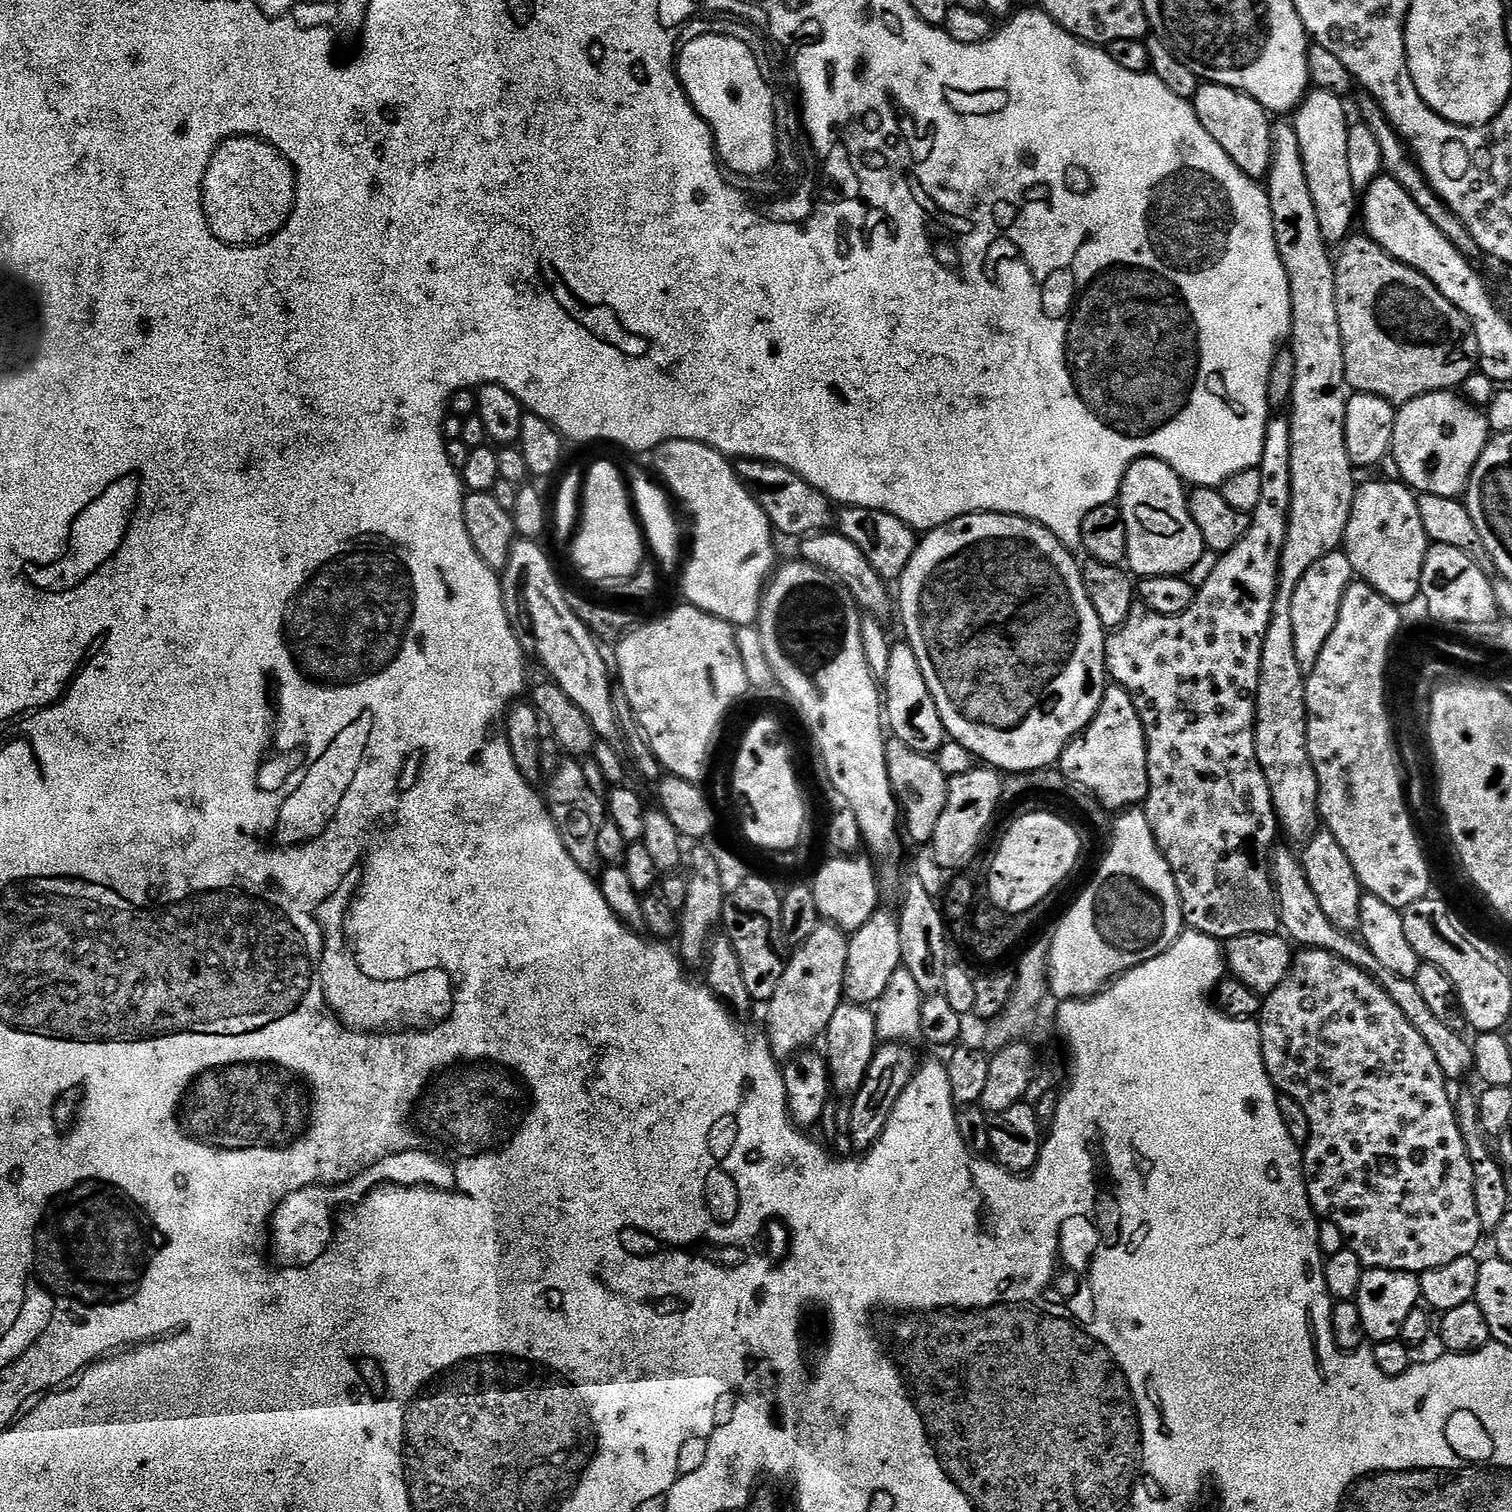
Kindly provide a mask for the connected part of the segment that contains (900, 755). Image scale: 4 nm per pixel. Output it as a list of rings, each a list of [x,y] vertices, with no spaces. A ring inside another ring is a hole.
[[[895,738],[886,743],[886,766],[890,774],[892,792],[896,795],[896,803],[903,812],[903,827],[917,840],[920,846],[931,845],[934,829],[938,827],[938,818],[942,818],[942,810],[946,810],[948,797],[949,773],[944,773],[942,765],[936,761],[935,755],[918,750],[910,750],[906,742]]]

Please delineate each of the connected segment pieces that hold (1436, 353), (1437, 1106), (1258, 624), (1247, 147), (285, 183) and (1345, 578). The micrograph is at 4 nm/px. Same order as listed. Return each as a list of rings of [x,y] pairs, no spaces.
[[[1367,234],[1359,235],[1360,236],[1349,235],[1347,237],[1349,240],[1340,248],[1340,256],[1338,252],[1334,260],[1336,265],[1336,310],[1338,312],[1338,330],[1340,331],[1342,346],[1344,347],[1345,385],[1347,385],[1353,393],[1366,396],[1380,396],[1396,406],[1405,404],[1408,400],[1418,398],[1422,394],[1459,389],[1461,385],[1463,385],[1464,379],[1466,379],[1467,376],[1473,375],[1478,368],[1475,359],[1468,360],[1468,348],[1470,352],[1470,345],[1474,340],[1468,319],[1418,270],[1414,270],[1410,266],[1398,262],[1390,254],[1386,254],[1372,241],[1371,236]]]
[[[1304,948],[1293,955],[1292,969],[1286,974],[1284,981],[1273,992],[1267,993],[1263,1000],[1258,1023],[1262,1058],[1268,1077],[1277,1093],[1294,1098],[1294,1102],[1298,1102],[1298,1106],[1306,1110],[1306,1118],[1310,1122],[1308,1143],[1303,1145],[1302,1155],[1308,1201],[1317,1217],[1336,1223],[1337,1230],[1344,1235],[1343,1243],[1346,1248],[1358,1256],[1364,1268],[1385,1268],[1419,1274],[1438,1266],[1446,1266],[1446,1262],[1454,1262],[1454,1258],[1473,1255],[1480,1244],[1482,1227],[1479,1208],[1475,1206],[1474,1166],[1468,1156],[1462,1130],[1456,1121],[1454,1100],[1453,1097],[1448,1097],[1449,1085],[1430,1046],[1426,1046],[1426,1038],[1422,1038],[1422,1034],[1418,1034],[1418,1030],[1414,1030],[1414,1026],[1406,1022],[1406,1014],[1402,1014],[1398,1006],[1394,1006],[1394,998],[1390,998],[1381,984],[1377,984],[1358,966],[1320,948]]]
[[[1276,414],[1268,421],[1268,429],[1264,435],[1264,449],[1260,459],[1262,474],[1262,500],[1250,513],[1250,523],[1246,534],[1228,552],[1219,557],[1220,560],[1212,568],[1212,573],[1199,585],[1196,601],[1182,614],[1163,616],[1151,612],[1146,605],[1133,603],[1132,612],[1121,628],[1115,629],[1104,641],[1104,664],[1108,668],[1111,683],[1120,685],[1130,694],[1134,702],[1134,710],[1138,710],[1138,718],[1142,718],[1144,737],[1148,743],[1148,798],[1142,807],[1150,822],[1150,830],[1154,834],[1161,854],[1166,858],[1170,870],[1174,874],[1174,882],[1178,886],[1180,905],[1184,911],[1184,923],[1191,931],[1213,936],[1215,940],[1227,942],[1246,934],[1272,934],[1280,928],[1280,915],[1276,913],[1276,891],[1272,888],[1270,875],[1270,853],[1277,843],[1278,821],[1272,805],[1270,786],[1266,782],[1266,774],[1258,762],[1256,753],[1256,691],[1262,666],[1262,642],[1266,642],[1266,630],[1270,626],[1270,618],[1276,597],[1276,580],[1280,576],[1280,555],[1286,542],[1288,529],[1288,511],[1292,487],[1290,486],[1290,426],[1288,416]]]
[[[1207,82],[1201,83],[1197,87],[1196,95],[1192,97],[1190,103],[1192,109],[1196,111],[1198,122],[1206,130],[1206,134],[1210,134],[1210,138],[1214,138],[1214,142],[1218,142],[1218,146],[1222,146],[1222,150],[1226,150],[1226,154],[1232,159],[1234,166],[1244,172],[1249,179],[1257,182],[1263,181],[1268,175],[1269,162],[1272,161],[1270,116],[1264,111],[1264,107],[1244,92],[1234,90],[1230,86]]]
[[[227,132],[210,149],[207,165],[202,168],[200,175],[201,213],[209,228],[209,235],[231,251],[257,251],[270,246],[275,236],[287,233],[288,223],[295,219],[295,207],[302,194],[301,174],[302,166],[296,165],[296,158],[286,152],[282,134],[275,137],[271,133]]]
[[[1337,550],[1326,554],[1326,558],[1318,558],[1310,570],[1306,570],[1302,582],[1298,582],[1298,590],[1294,590],[1294,600],[1290,602],[1290,622],[1294,628],[1296,657],[1305,669],[1316,665],[1318,654],[1322,654],[1322,646],[1326,646],[1326,638],[1338,622],[1342,594],[1353,579],[1350,558],[1343,550]]]

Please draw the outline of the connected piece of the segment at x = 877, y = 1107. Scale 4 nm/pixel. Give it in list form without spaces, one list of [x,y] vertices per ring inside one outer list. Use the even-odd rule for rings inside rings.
[[[886,1042],[879,1045],[861,1088],[853,1095],[850,1104],[852,1119],[848,1142],[851,1142],[857,1153],[863,1154],[876,1144],[893,1106],[897,1104],[898,1098],[915,1076],[918,1059],[916,1060],[915,1054],[909,1048],[909,1045],[902,1042]]]

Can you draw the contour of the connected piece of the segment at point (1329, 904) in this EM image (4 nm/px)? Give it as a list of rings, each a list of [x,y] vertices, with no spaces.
[[[1326,830],[1317,831],[1303,848],[1304,853],[1300,852],[1298,859],[1304,867],[1314,898],[1318,898],[1318,906],[1322,906],[1328,921],[1338,930],[1355,933],[1360,927],[1362,889],[1358,874],[1354,874],[1354,866],[1350,866],[1350,858],[1346,858],[1346,850],[1342,850],[1342,846],[1338,846],[1338,838]]]

